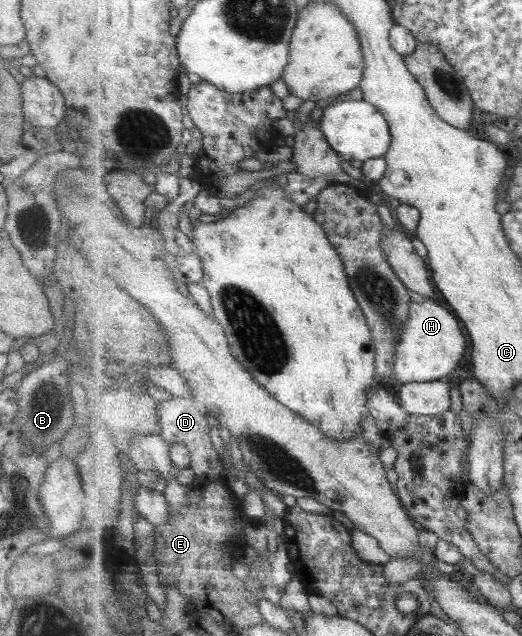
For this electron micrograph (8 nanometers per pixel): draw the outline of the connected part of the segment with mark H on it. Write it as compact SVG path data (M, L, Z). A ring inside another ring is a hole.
M415 298L412 302L411 311L409 311L409 322L403 326L399 344L397 344L397 353L394 354L393 378L391 383L405 385L411 382L437 382L445 380L448 374L455 372L459 367L459 360L465 356L467 348L467 338L465 332L453 312L443 308L441 304L432 299Z

